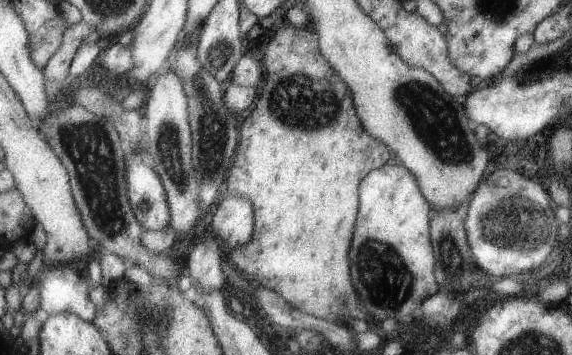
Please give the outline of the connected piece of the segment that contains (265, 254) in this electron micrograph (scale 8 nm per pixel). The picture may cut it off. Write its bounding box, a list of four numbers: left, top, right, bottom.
[228,24,390,324]

